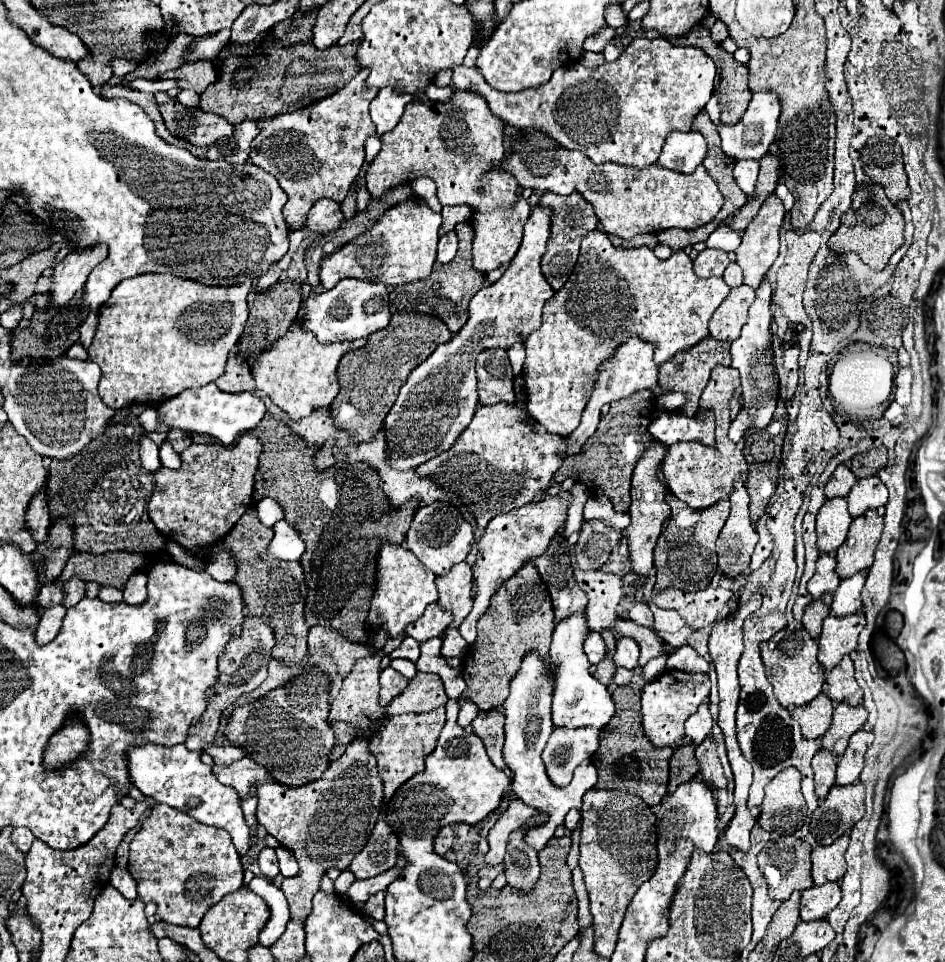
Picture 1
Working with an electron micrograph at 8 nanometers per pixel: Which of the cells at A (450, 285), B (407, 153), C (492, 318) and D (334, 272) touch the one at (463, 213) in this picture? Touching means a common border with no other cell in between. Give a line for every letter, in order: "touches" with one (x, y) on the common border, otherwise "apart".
A: touches (459, 223)
B: touches (460, 204)
C: apart
D: touches (441, 224)

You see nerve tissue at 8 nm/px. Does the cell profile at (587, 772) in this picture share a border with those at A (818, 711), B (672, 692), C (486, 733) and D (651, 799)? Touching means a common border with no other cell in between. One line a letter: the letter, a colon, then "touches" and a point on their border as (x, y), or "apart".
A: apart
B: apart
C: touches (504, 736)
D: touches (596, 769)

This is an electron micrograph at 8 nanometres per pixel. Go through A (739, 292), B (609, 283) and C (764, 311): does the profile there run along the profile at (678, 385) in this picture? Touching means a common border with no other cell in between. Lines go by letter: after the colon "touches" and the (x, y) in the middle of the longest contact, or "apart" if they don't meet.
A: touches (719, 339)
B: touches (683, 350)
C: touches (729, 353)

